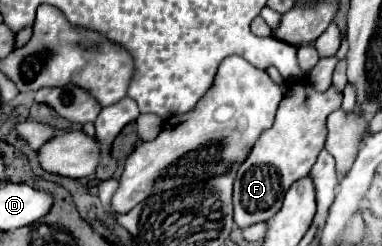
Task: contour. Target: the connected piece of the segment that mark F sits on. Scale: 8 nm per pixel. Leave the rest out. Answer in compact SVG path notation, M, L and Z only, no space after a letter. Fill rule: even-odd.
M309 82L289 84L289 94L281 100L281 104L277 108L275 124L259 136L251 154L247 156L247 160L237 170L235 186L233 186L233 208L235 208L235 222L239 228L269 220L271 214L281 208L283 194L289 188L289 184L311 172L311 166L315 164L315 158L325 144L325 120L333 110L337 110L341 106L341 100L343 100L343 92L339 92L333 84L325 92L315 90Z

